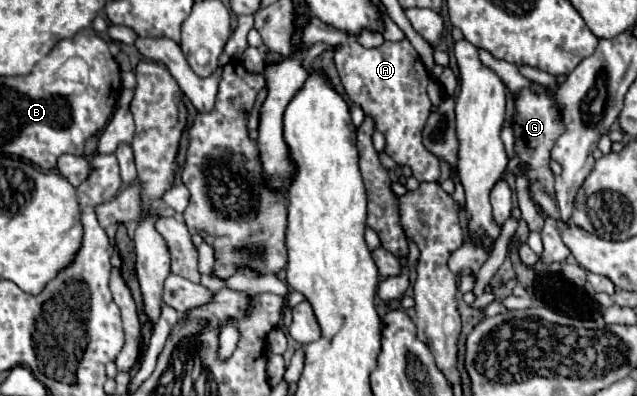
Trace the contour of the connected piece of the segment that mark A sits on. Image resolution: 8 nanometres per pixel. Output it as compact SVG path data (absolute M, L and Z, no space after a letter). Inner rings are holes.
M310 18L302 36L304 48L326 42L338 46L336 50L336 68L340 80L346 88L348 100L364 110L368 118L374 120L374 128L384 134L386 148L384 152L398 164L410 166L412 176L418 182L438 180L440 178L440 160L430 154L422 144L422 128L430 116L430 98L426 94L426 86L430 82L428 70L422 64L418 52L412 48L408 40L402 42L384 42L378 48L362 48L356 42L356 36L344 34L334 26L326 26L318 18Z

